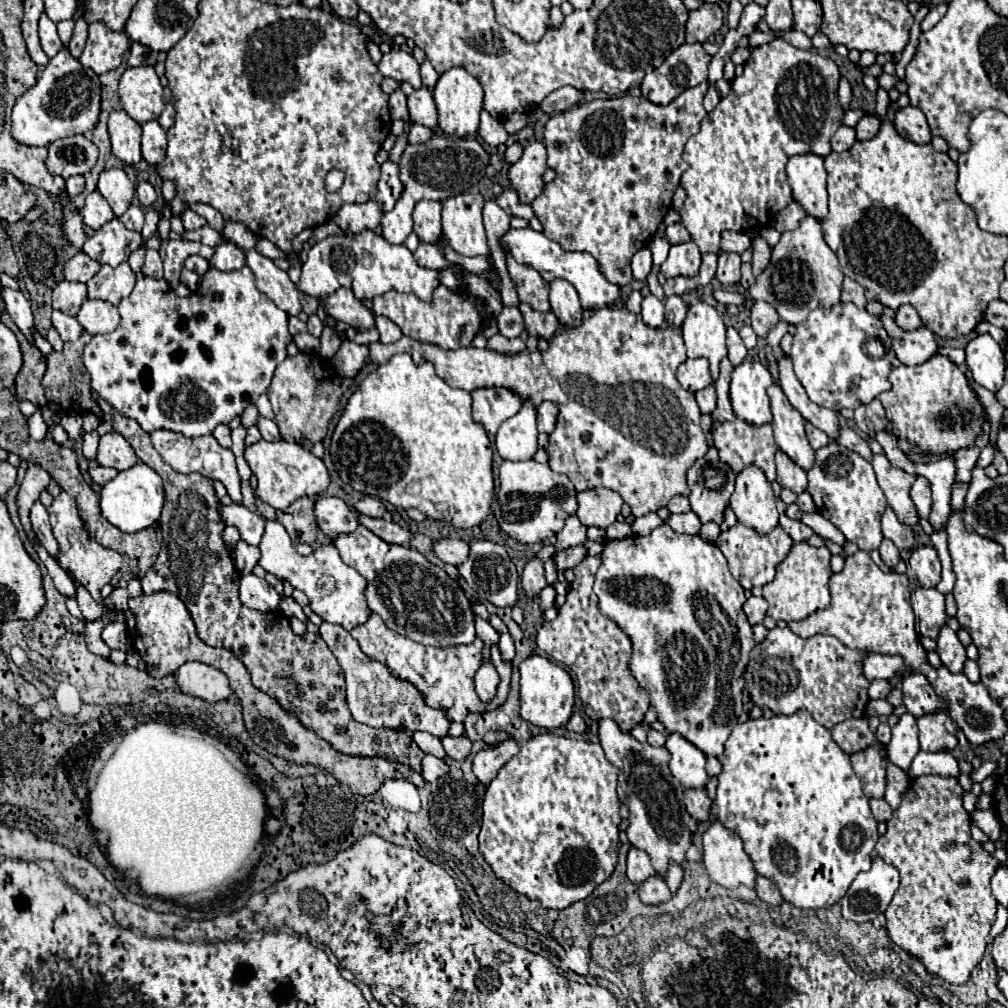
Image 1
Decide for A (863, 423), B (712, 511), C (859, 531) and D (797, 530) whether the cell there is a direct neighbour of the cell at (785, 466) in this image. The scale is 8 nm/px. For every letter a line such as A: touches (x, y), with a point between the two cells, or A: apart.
A: apart
B: apart
C: touches (807, 480)
D: apart

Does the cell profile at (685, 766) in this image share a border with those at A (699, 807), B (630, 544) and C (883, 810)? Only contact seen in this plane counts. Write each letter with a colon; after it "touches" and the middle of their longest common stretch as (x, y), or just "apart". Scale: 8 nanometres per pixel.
A: touches (694, 787)
B: touches (689, 741)
C: apart

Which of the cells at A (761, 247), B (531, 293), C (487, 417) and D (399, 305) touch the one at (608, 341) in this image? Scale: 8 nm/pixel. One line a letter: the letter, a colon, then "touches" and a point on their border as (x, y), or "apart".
A: apart
B: apart
C: touches (501, 387)
D: touches (434, 343)

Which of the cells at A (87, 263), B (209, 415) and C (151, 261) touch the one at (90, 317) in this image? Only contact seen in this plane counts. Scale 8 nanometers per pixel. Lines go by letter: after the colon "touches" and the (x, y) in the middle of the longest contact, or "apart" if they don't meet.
A: apart
B: touches (115, 328)
C: apart

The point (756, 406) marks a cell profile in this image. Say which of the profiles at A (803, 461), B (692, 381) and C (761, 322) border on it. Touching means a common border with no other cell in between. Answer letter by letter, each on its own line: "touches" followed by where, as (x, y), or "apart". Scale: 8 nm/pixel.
A: touches (769, 402)
B: apart
C: apart

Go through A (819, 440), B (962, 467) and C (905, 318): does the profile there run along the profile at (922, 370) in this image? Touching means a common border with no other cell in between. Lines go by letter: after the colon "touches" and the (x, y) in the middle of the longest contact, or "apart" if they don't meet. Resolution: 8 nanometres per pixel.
A: apart
B: touches (974, 439)
C: apart

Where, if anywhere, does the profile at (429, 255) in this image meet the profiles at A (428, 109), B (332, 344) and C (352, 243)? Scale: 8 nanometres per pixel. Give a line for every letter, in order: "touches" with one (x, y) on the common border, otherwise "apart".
A: apart
B: apart
C: touches (421, 265)

